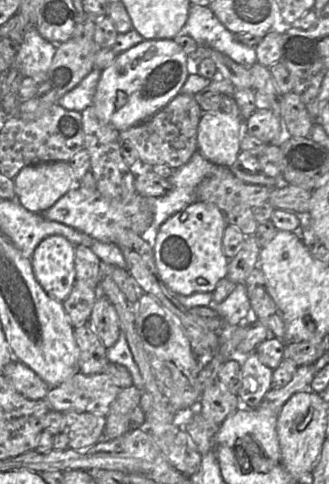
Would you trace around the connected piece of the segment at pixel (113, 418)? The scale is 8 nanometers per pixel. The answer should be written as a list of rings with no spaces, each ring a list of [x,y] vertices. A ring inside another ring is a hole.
[[[136,386],[122,388],[106,416],[103,438],[116,439],[130,430],[130,416],[139,406],[141,391]]]

